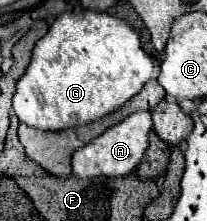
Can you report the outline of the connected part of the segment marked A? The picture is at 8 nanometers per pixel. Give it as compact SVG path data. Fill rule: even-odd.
M150 112L132 114L118 126L110 128L106 134L94 138L94 142L90 142L90 146L84 146L82 150L78 150L78 154L74 154L74 158L72 158L74 176L76 178L98 178L98 176L124 178L124 176L128 176L130 172L134 172L138 168L138 164L144 158L144 152L148 148L150 130L152 130Z

